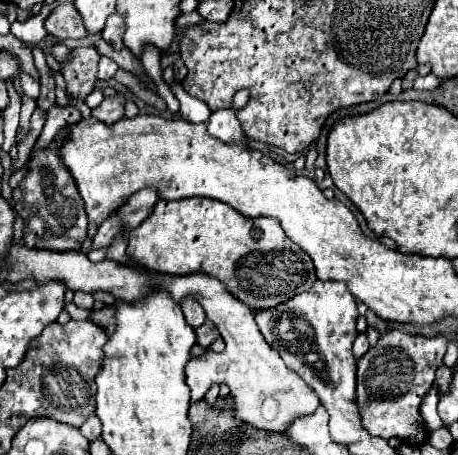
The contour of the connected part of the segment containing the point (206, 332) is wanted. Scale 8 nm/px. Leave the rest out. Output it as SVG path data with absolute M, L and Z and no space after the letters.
M205 320L203 326L195 328L195 334L197 334L197 344L201 348L209 348L217 338L221 338L221 334L217 332L217 326L211 320Z

